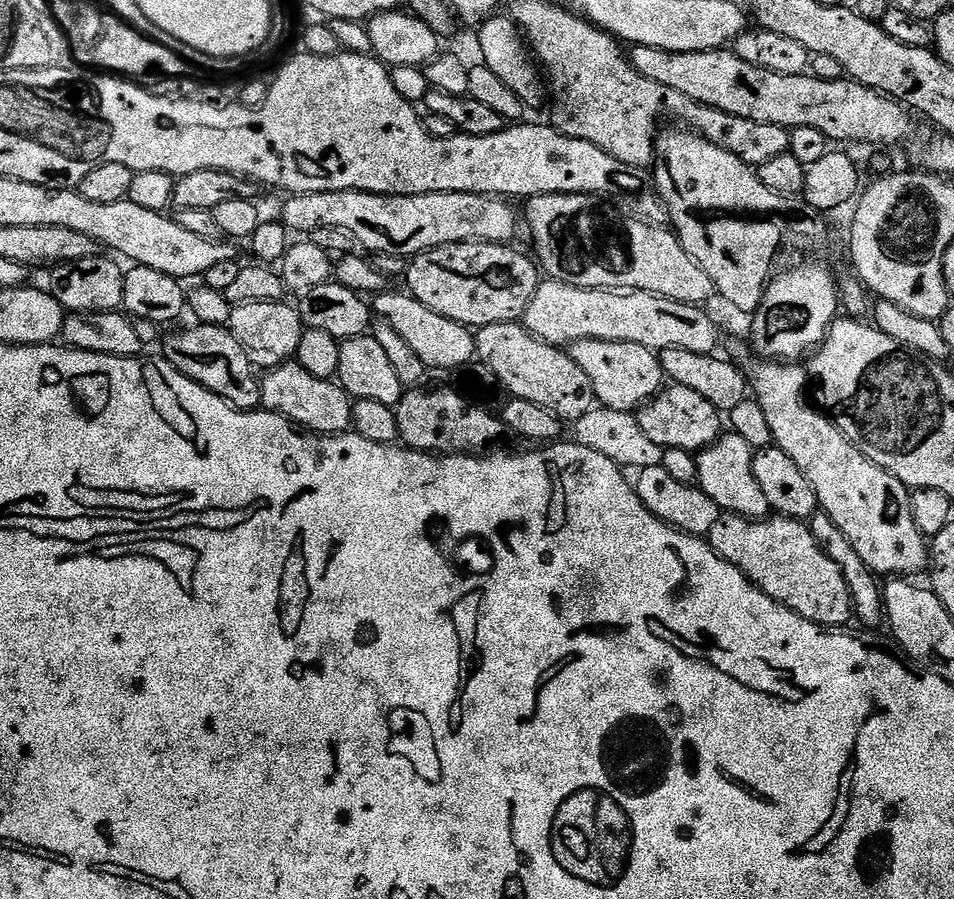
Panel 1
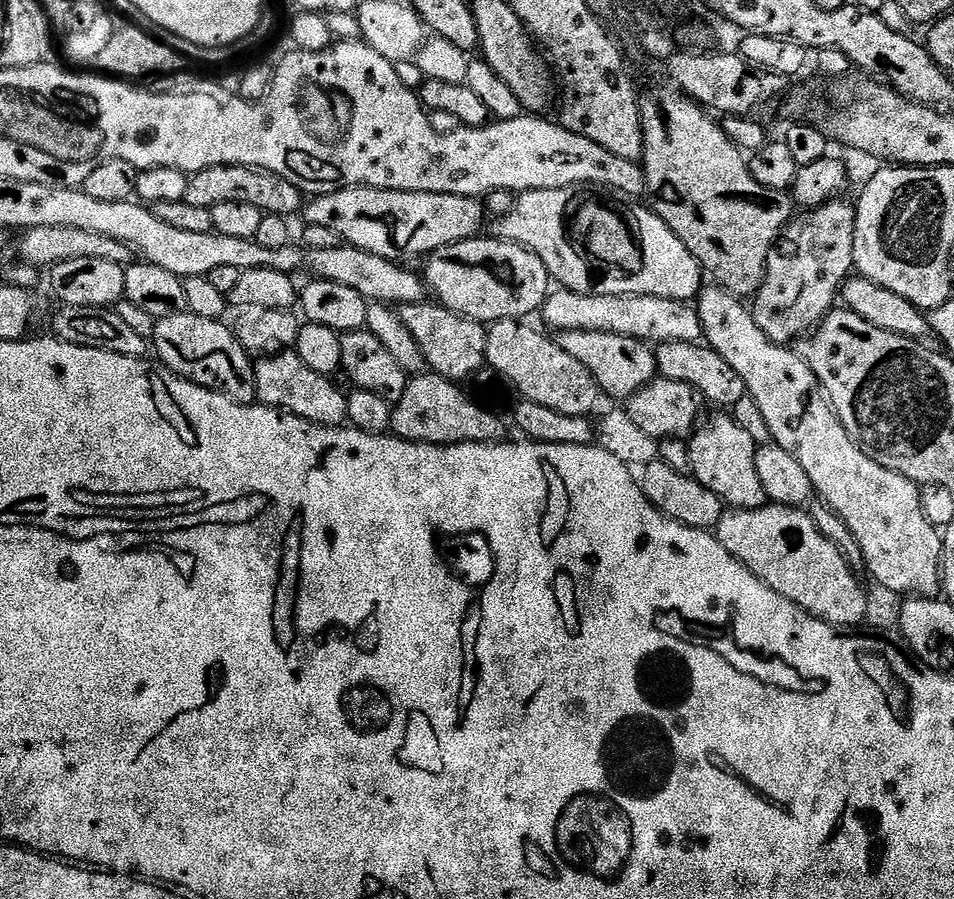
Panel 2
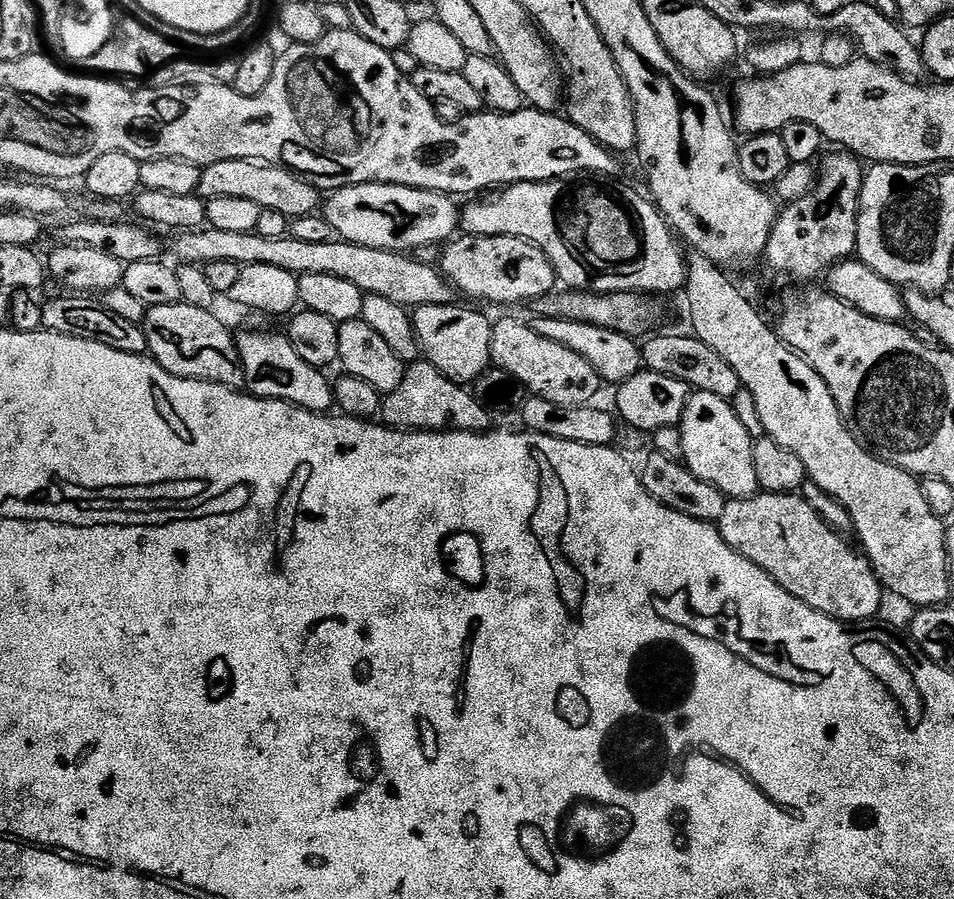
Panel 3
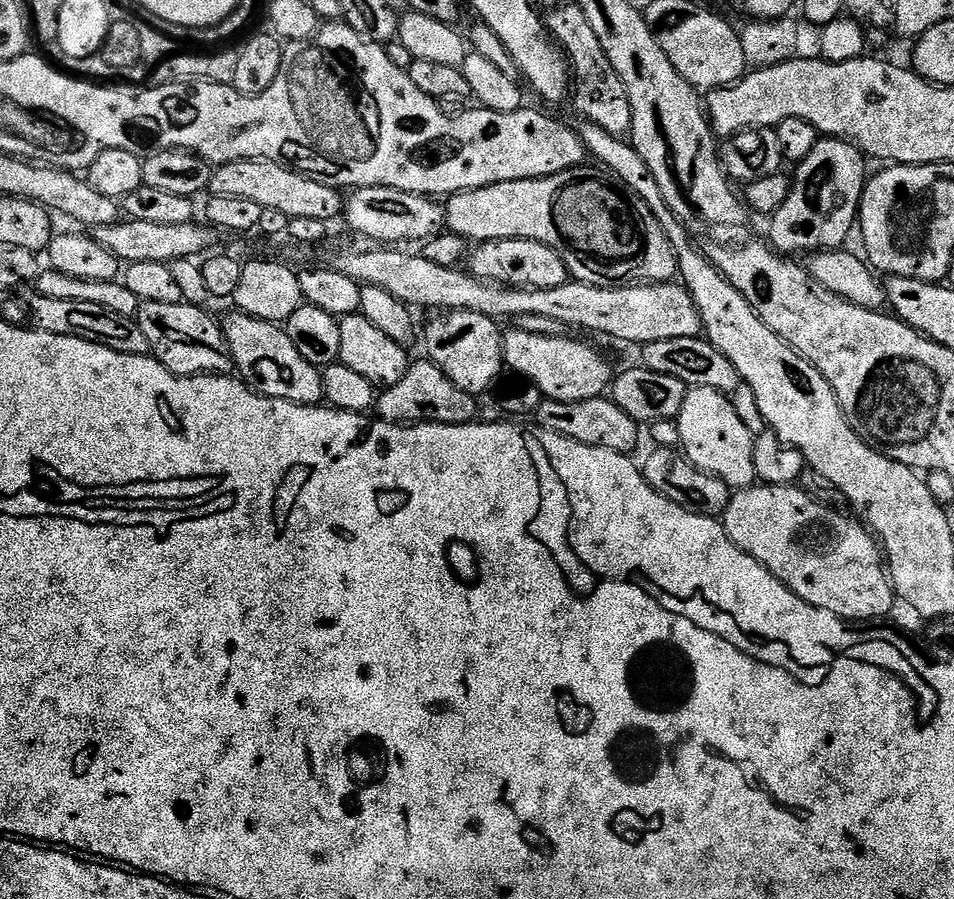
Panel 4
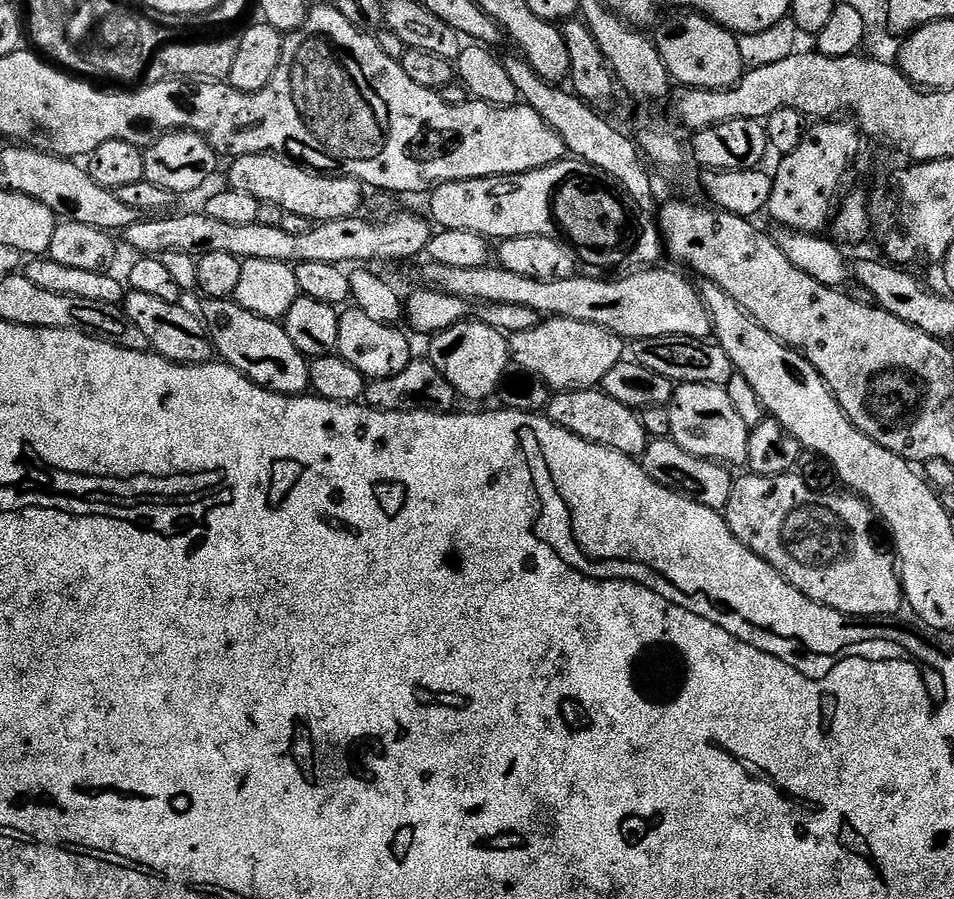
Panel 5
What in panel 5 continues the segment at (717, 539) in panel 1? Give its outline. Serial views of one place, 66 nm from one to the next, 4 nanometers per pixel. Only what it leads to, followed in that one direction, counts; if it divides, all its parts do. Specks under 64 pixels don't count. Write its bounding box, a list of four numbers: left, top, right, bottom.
[726,474,905,618]

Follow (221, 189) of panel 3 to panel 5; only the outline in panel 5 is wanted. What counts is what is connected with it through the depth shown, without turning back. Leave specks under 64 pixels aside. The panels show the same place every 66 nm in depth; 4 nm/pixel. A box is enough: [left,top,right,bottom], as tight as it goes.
[227,152,366,222]

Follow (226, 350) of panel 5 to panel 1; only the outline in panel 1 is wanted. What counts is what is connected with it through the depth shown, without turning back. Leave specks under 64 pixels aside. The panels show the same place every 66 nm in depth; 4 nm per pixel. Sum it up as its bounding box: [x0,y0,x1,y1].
[260,362,354,436]

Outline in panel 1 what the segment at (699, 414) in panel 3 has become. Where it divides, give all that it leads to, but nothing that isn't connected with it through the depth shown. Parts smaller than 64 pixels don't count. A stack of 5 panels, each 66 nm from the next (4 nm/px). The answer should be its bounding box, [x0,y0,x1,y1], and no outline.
[696,434,769,520]

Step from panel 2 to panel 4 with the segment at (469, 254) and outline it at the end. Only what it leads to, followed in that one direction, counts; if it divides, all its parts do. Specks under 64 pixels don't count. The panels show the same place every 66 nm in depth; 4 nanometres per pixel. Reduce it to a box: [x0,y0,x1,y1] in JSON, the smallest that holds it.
[466,240,569,288]

